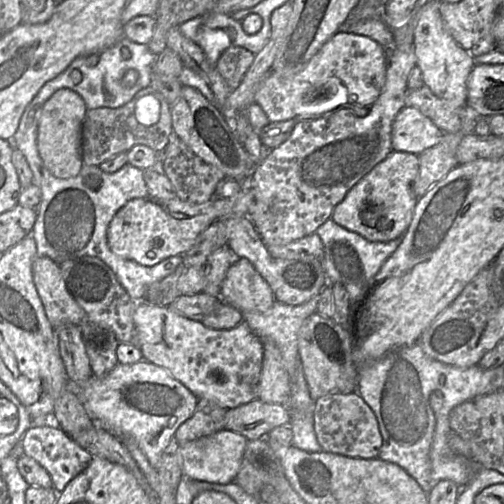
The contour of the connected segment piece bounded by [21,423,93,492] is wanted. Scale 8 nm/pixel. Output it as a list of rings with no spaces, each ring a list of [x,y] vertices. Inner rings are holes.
[[[55,423],[31,426],[21,439],[24,454],[33,458],[51,476],[56,492],[65,490],[69,482],[84,471],[93,459],[93,455],[78,445]]]

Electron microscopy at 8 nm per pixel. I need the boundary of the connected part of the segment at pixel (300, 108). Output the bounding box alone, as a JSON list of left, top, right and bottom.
[254,31,388,123]

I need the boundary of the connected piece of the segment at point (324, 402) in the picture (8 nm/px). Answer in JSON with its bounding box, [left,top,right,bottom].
[314,392,382,458]

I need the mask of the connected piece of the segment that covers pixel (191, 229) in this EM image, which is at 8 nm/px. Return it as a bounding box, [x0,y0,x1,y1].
[107,187,253,266]

